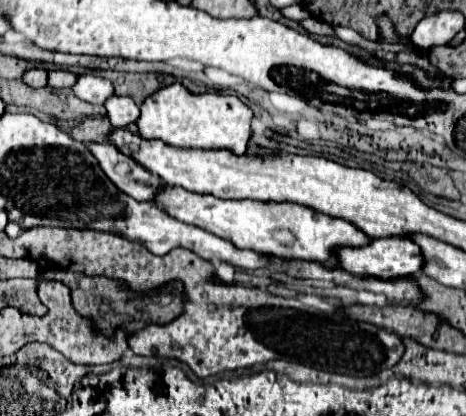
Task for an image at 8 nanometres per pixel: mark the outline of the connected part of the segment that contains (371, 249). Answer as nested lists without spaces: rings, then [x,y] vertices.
[[[387,237],[387,239],[373,239],[365,247],[345,247],[337,251],[337,261],[341,269],[353,275],[367,275],[377,279],[399,279],[399,275],[415,275],[423,267],[423,255],[417,243],[403,237]]]

